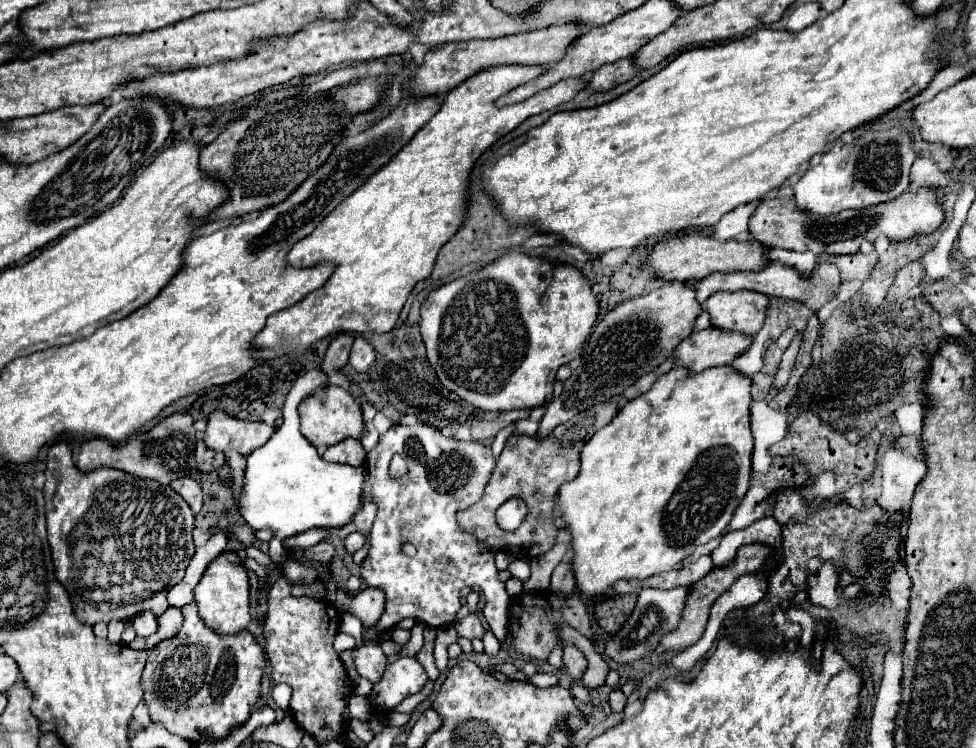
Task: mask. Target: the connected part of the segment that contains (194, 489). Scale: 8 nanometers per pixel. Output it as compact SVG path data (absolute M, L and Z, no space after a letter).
M187 476L183 480L173 480L171 488L183 496L183 500L191 506L191 510L195 514L201 510L201 506L203 506L203 492L201 492L199 482L195 482L193 478Z

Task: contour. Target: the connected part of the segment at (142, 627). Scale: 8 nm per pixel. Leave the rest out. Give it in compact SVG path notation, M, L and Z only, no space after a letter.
M149 610L141 612L141 614L135 618L133 626L135 626L135 630L137 630L139 636L151 636L151 634L155 634L155 632L159 630L157 616L155 616L153 612L149 612Z

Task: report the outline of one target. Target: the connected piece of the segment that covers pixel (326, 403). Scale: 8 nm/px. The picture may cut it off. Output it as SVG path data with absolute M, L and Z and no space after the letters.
M327 386L319 392L307 396L299 404L299 416L301 416L301 434L313 444L313 446L333 446L345 438L361 438L363 436L363 416L361 406L355 402L355 398L341 386Z

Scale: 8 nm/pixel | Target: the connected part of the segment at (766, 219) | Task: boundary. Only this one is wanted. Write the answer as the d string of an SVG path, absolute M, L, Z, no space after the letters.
M781 186L777 190L777 194L773 198L763 198L759 202L759 206L755 208L755 212L751 214L749 220L749 234L753 236L755 242L763 244L765 248L785 248L785 250L795 250L795 252L807 252L811 250L813 254L821 254L821 252L829 252L829 254L855 254L861 246L863 240L875 242L877 236L885 234L891 242L897 240L907 240L919 234L931 234L935 228L941 226L943 222L943 208L939 204L939 198L935 194L935 188L921 188L915 194L901 194L901 198L895 198L891 202L883 202L871 208L861 208L861 210L843 210L837 214L829 214L829 216L821 216L821 214L811 214L805 210L799 210L795 204L795 196L793 196L793 188L791 186Z

